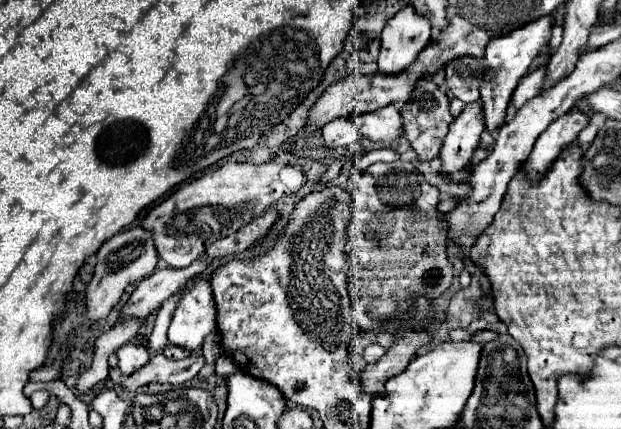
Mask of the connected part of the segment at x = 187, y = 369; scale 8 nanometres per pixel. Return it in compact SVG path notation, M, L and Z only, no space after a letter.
M202 349L191 354L180 361L170 361L162 353L154 357L154 361L146 363L142 369L132 373L124 383L122 391L136 391L142 385L160 381L160 383L172 383L172 385L182 385L193 379L205 365L205 358Z

